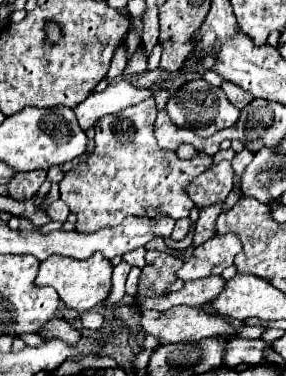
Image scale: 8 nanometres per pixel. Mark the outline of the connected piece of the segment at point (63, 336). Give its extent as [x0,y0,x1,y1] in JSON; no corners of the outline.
[40,317,80,345]

